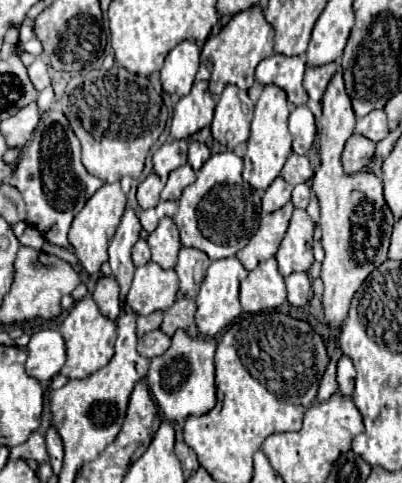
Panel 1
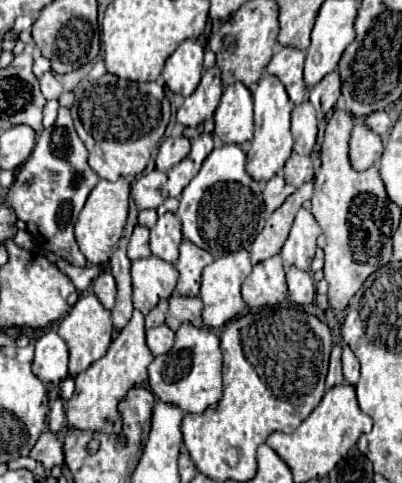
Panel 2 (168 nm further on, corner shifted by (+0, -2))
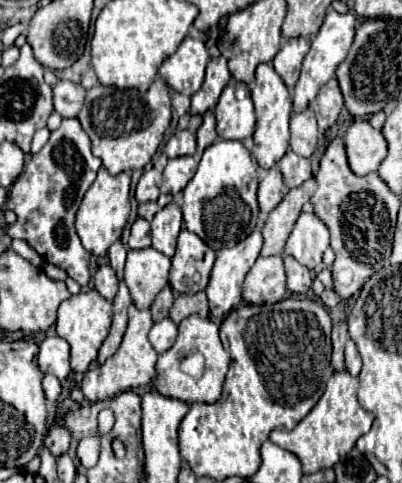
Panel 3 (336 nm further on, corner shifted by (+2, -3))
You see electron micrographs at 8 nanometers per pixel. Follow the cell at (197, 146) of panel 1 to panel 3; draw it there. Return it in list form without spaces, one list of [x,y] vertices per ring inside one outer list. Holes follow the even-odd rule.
[[[207,111],[203,115],[203,125],[197,131],[197,153],[195,159],[199,159],[199,155],[205,151],[205,147],[213,145],[217,141],[217,133],[215,133],[215,117],[211,111]]]

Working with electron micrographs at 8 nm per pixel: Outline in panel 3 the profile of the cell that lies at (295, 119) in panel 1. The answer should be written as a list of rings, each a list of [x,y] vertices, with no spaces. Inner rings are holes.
[[[311,107],[301,113],[291,113],[291,149],[297,155],[311,157],[317,147],[317,121]]]

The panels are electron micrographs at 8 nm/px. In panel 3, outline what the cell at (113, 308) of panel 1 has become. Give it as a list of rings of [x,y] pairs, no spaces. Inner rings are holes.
[[[101,265],[97,269],[97,273],[93,275],[95,281],[95,291],[105,297],[107,301],[113,301],[113,297],[117,295],[117,277],[115,271],[109,265]]]

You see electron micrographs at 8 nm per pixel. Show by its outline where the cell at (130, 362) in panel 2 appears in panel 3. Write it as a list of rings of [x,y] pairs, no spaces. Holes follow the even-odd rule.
[[[135,305],[129,307],[129,325],[127,325],[127,331],[123,335],[121,347],[105,363],[93,365],[83,375],[81,391],[83,391],[87,401],[95,403],[95,401],[101,401],[101,399],[109,399],[109,397],[115,397],[123,391],[139,389],[139,385],[147,385],[153,379],[157,353],[155,353],[155,349],[151,347],[151,343],[147,339],[147,333],[149,333],[151,325],[153,325],[153,321],[151,321],[151,315],[149,315],[147,309],[139,311],[139,309],[135,309]]]

